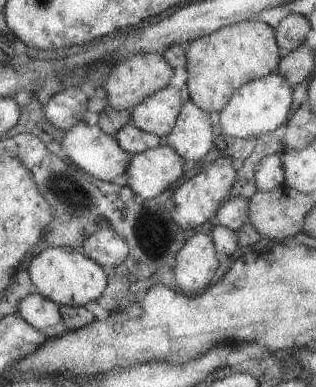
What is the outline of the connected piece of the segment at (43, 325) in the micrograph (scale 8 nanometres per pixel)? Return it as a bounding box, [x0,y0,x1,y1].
[16,292,61,332]

